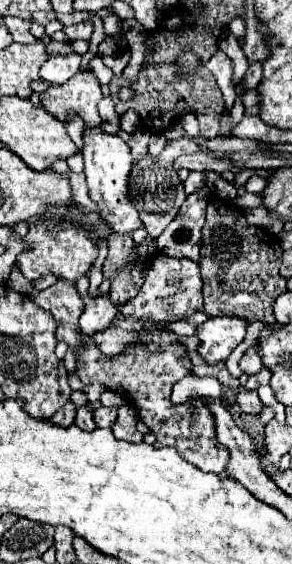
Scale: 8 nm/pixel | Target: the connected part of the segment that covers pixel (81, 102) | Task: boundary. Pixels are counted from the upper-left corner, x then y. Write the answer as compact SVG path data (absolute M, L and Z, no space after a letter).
M79 72L79 74L75 74L75 78L71 78L71 82L65 82L63 86L49 86L41 94L41 106L47 114L51 114L53 118L57 118L65 124L71 120L71 116L79 116L87 128L95 128L103 122L97 112L99 100L101 100L101 86L93 72Z

